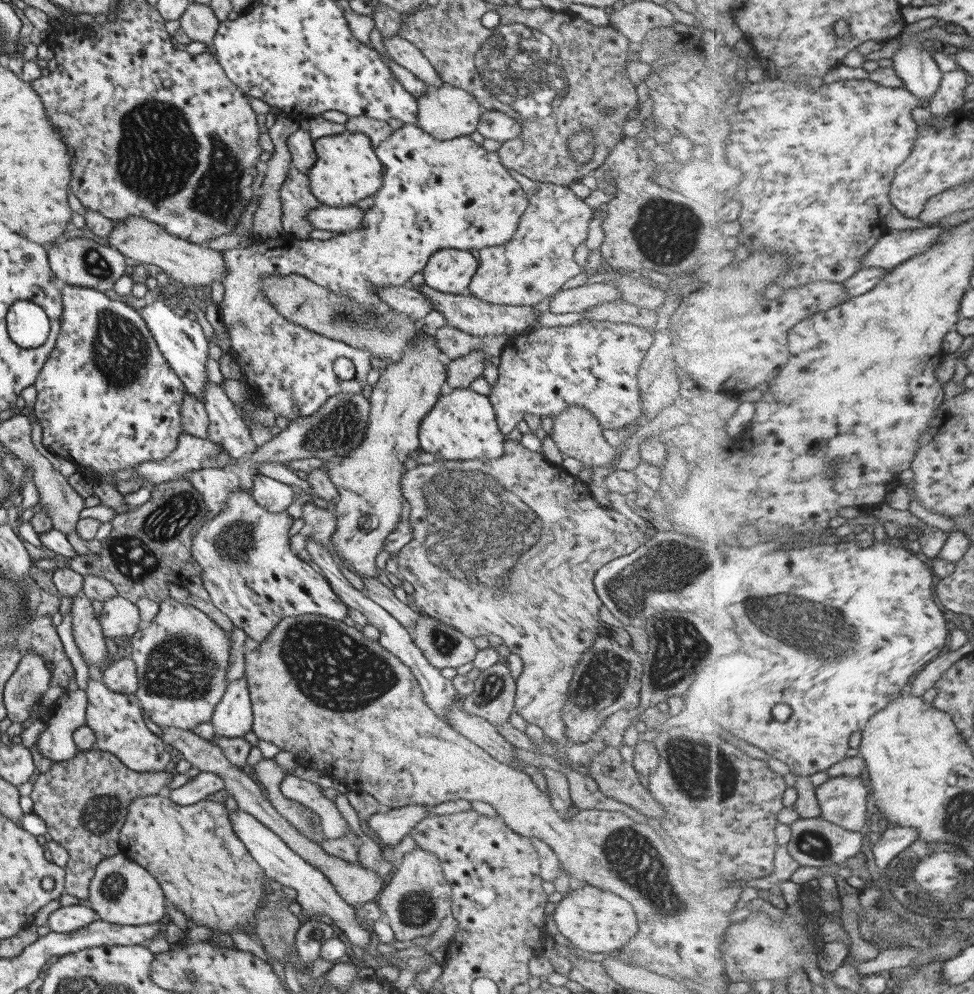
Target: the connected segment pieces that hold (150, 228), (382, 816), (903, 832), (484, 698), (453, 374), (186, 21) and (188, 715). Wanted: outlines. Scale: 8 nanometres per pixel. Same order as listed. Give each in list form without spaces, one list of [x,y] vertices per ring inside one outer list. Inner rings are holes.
[[[128,216],[119,223],[113,223],[111,233],[105,239],[109,247],[117,249],[131,263],[153,264],[161,268],[162,272],[175,280],[180,287],[190,286],[190,291],[198,291],[202,286],[209,286],[212,280],[221,282],[226,274],[226,264],[220,251],[170,236],[161,226],[137,216]]]
[[[407,805],[398,809],[380,809],[369,817],[368,825],[379,841],[394,846],[402,836],[412,831],[412,828],[423,818],[427,817],[430,807],[425,805]]]
[[[912,826],[883,829],[880,839],[873,844],[875,862],[881,872],[890,862],[918,840],[918,830]]]
[[[497,662],[480,672],[471,694],[461,698],[461,709],[481,717],[493,727],[503,725],[513,713],[516,684],[505,662]]]
[[[474,350],[461,358],[452,359],[447,366],[447,386],[469,389],[469,384],[483,372],[483,359],[488,361],[488,354],[483,350]]]
[[[197,2],[189,3],[178,21],[181,30],[193,42],[205,44],[207,52],[217,60],[217,56],[213,54],[212,38],[216,33],[219,21],[213,15],[211,8]]]
[[[170,597],[163,599],[158,604],[158,611],[152,621],[141,625],[133,634],[130,639],[130,646],[133,651],[131,652],[130,659],[135,664],[135,676],[137,676],[137,690],[134,695],[138,698],[140,709],[149,716],[150,720],[158,726],[159,729],[163,727],[171,727],[175,730],[191,731],[197,725],[208,723],[209,718],[212,716],[213,709],[222,698],[225,688],[227,688],[227,679],[225,679],[225,670],[229,668],[229,648],[231,648],[231,636],[226,634],[220,626],[217,626],[204,612],[190,604],[179,603]]]

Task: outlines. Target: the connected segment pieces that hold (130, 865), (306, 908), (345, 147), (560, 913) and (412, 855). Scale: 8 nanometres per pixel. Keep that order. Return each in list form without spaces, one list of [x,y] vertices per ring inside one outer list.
[[[120,851],[97,864],[88,882],[88,897],[85,900],[97,918],[109,924],[141,926],[164,923],[165,920],[166,898],[156,878]]]
[[[239,810],[228,811],[228,817],[233,827],[233,832],[237,838],[246,846],[251,858],[264,870],[264,875],[274,881],[278,886],[287,886],[293,888],[296,894],[295,910],[306,914],[309,918],[312,916],[327,916],[331,918],[332,926],[340,936],[357,948],[361,948],[363,956],[367,958],[367,945],[369,944],[369,932],[355,922],[354,909],[351,908],[337,894],[328,878],[314,866],[307,864],[298,854],[295,854],[275,833],[263,826],[253,816]]]
[[[347,130],[337,135],[323,136],[312,142],[315,151],[315,164],[305,173],[307,178],[307,188],[309,194],[313,196],[319,204],[329,207],[354,206],[367,197],[373,197],[381,189],[381,177],[383,177],[383,164],[377,160],[374,148],[371,146],[369,138],[363,134],[353,134]]]
[[[598,885],[569,889],[553,910],[553,922],[570,946],[587,952],[610,953],[620,950],[637,933],[637,924],[631,906],[620,896],[605,891]]]
[[[417,847],[397,861],[375,903],[382,912],[382,919],[393,931],[394,939],[408,942],[417,936],[431,935],[450,914],[451,887],[442,875],[438,858]]]

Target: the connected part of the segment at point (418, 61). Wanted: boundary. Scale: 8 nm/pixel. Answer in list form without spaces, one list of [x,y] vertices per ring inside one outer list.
[[[379,36],[382,44],[387,50],[387,54],[393,58],[399,66],[412,72],[419,80],[425,84],[430,84],[434,88],[445,85],[438,72],[429,64],[429,61],[421,54],[418,47],[413,46],[408,40],[395,36]]]

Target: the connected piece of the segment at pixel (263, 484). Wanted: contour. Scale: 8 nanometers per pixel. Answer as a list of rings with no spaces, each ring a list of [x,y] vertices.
[[[259,473],[251,482],[252,487],[249,491],[252,499],[269,512],[283,512],[293,502],[295,494],[289,485]]]

